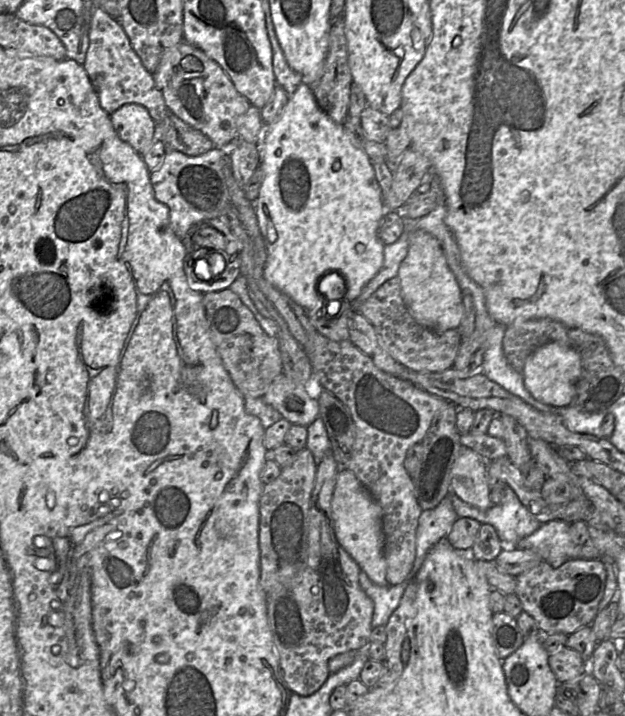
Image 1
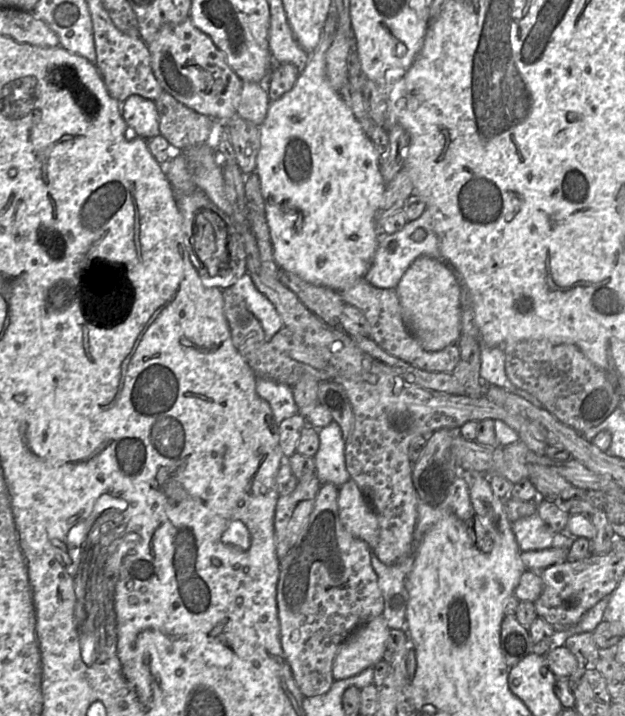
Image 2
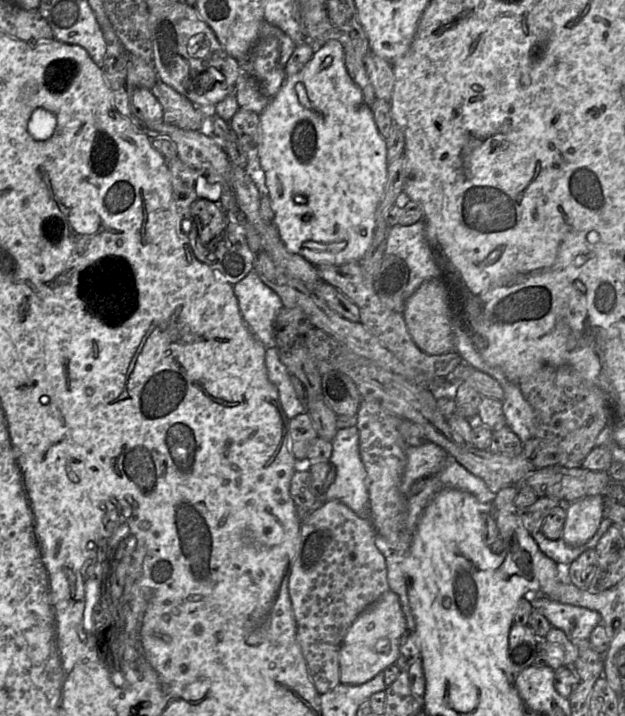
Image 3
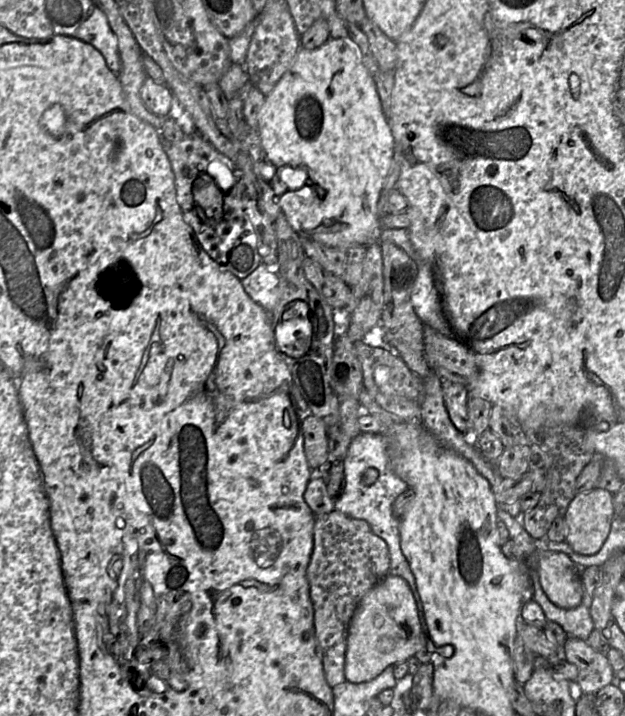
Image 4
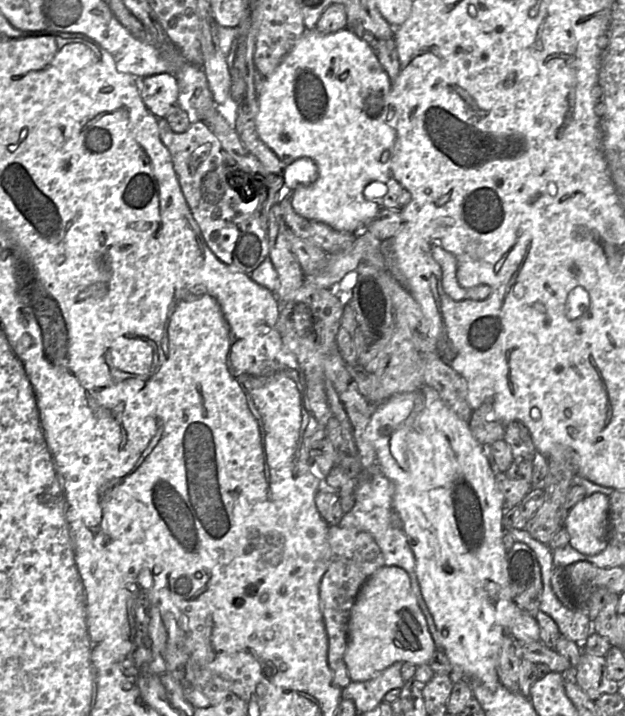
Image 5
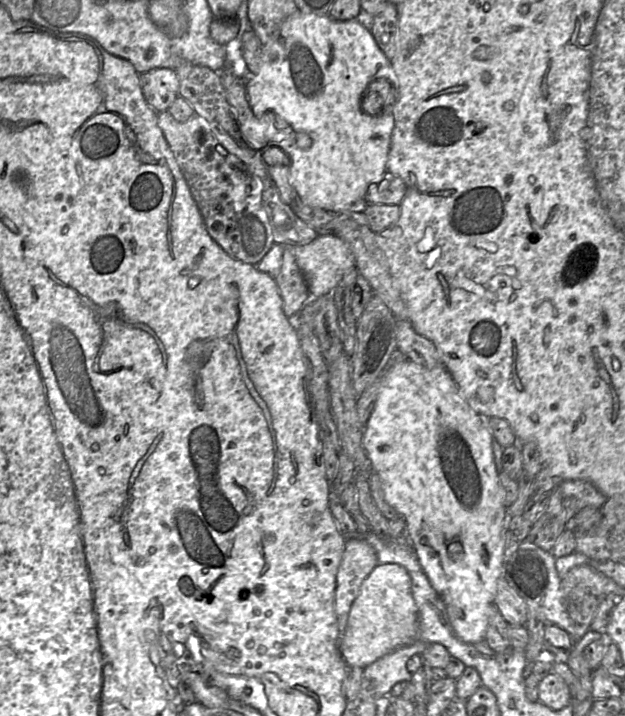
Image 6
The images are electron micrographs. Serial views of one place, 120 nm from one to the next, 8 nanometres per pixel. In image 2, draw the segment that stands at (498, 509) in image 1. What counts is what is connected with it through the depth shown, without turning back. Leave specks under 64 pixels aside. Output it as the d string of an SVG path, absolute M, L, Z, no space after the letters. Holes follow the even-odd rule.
M535 513L511 523L512 531L521 551L542 550L551 547L570 549L574 538L565 533L552 531Z

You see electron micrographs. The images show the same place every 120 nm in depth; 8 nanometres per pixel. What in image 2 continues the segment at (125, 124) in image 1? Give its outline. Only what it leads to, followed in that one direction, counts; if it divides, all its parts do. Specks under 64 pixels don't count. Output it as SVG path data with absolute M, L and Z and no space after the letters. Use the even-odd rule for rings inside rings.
M131 95L123 102L121 114L135 136L149 140L160 134L159 114L152 100Z

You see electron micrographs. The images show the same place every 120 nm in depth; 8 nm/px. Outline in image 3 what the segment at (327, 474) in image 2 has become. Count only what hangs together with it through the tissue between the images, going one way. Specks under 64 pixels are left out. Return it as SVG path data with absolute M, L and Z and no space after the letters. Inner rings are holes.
M357 427L339 429L331 443L329 463L335 468L336 475L322 500L339 500L355 514L369 517L367 472L359 453Z

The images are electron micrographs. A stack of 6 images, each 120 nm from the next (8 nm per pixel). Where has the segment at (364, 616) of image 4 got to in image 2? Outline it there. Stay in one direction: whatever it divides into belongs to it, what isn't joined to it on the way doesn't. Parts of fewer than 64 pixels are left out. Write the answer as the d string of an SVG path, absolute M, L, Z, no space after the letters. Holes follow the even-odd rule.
M383 615L357 628L340 646L333 662L333 678L353 677L383 659L390 628Z

